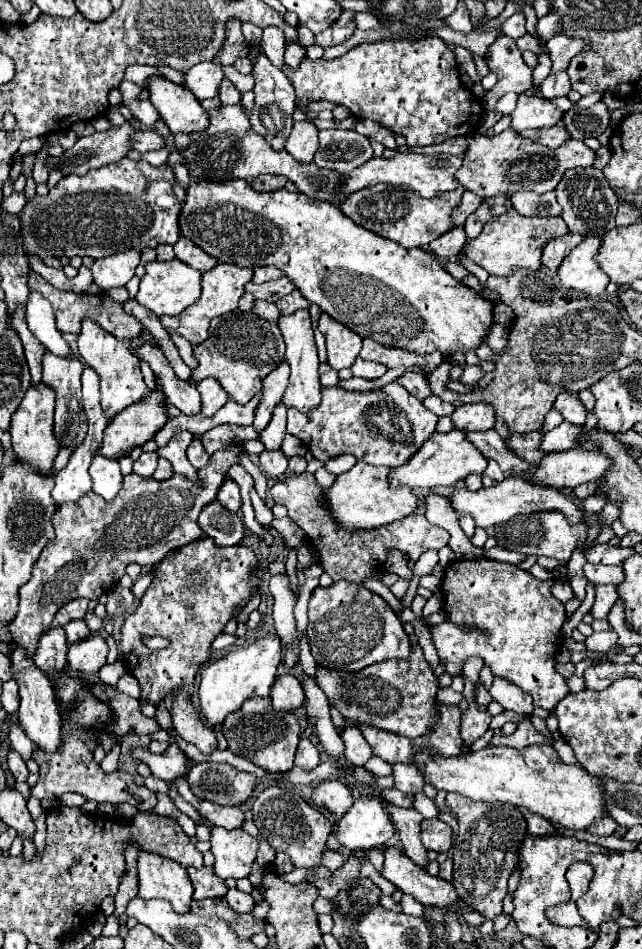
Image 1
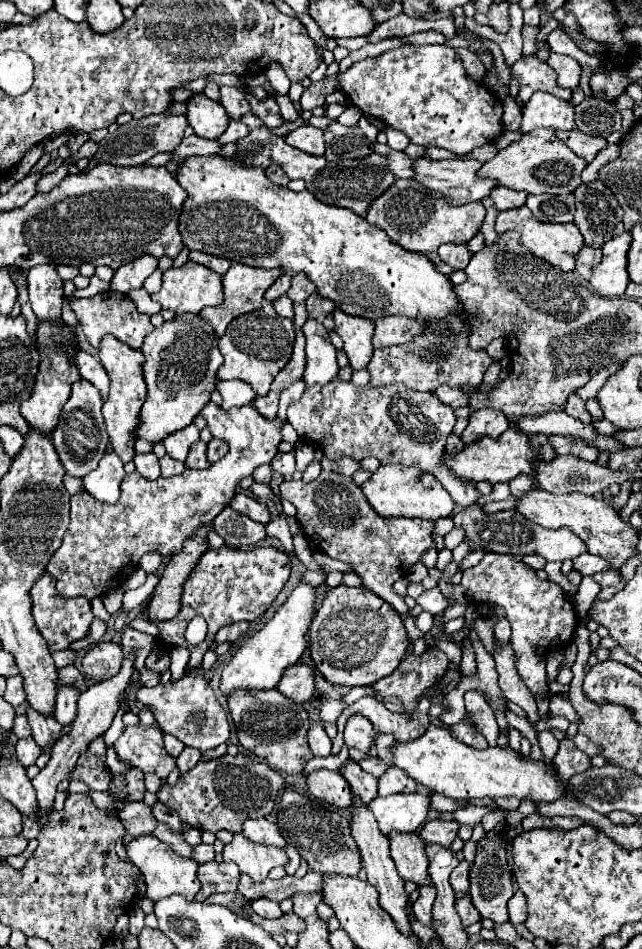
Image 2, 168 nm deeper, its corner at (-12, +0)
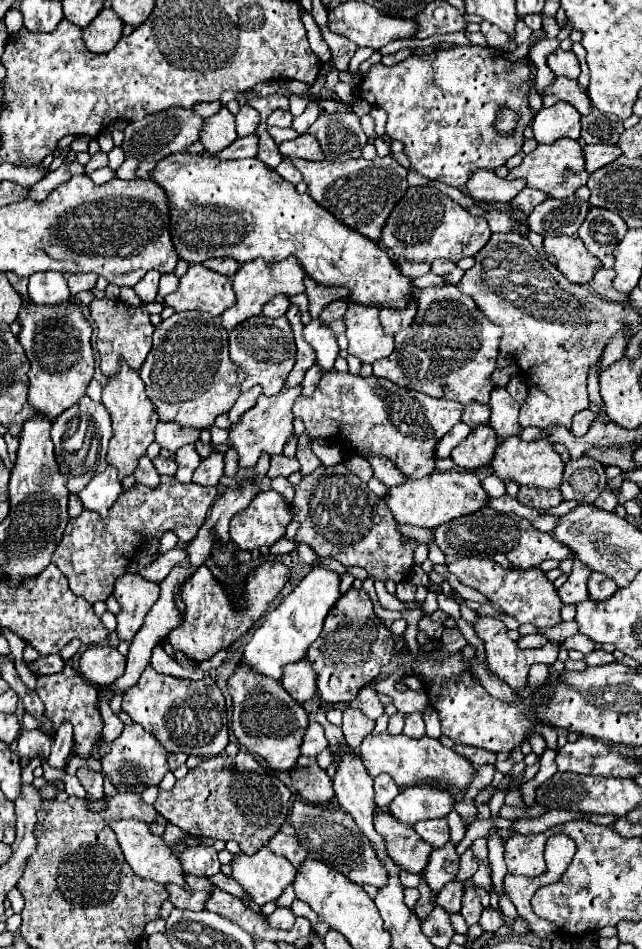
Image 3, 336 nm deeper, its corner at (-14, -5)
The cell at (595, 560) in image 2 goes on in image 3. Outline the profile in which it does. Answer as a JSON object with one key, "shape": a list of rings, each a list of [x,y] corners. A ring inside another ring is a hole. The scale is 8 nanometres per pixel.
{"shape":[[[574,560],[574,570],[570,574],[570,578],[562,584],[562,588],[558,590],[558,596],[562,600],[562,604],[578,604],[582,600],[588,598],[588,590],[586,590],[586,580],[590,576],[590,568],[586,564],[582,564],[580,560]]]}

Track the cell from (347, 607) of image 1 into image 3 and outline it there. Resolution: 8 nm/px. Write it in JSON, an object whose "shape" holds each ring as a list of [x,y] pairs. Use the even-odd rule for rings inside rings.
{"shape":[[[352,588],[330,610],[324,628],[308,648],[308,660],[318,674],[318,696],[322,702],[338,704],[356,698],[358,690],[374,680],[382,666],[392,658],[394,640],[384,622],[374,614],[372,600],[364,590]]]}

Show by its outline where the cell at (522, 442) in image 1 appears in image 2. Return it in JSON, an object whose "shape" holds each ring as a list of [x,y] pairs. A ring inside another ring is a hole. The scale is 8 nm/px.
{"shape":[[[550,435],[548,437],[552,449],[556,451],[556,455],[576,455],[584,461],[596,461],[598,459],[598,449],[588,445],[582,439],[576,437],[562,437],[562,435]]]}

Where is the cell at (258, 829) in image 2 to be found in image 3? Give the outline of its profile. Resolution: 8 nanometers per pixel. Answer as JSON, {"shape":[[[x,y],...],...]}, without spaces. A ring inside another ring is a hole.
{"shape":[[[278,832],[272,840],[270,840],[270,850],[278,856],[284,856],[286,860],[290,860],[294,866],[300,866],[300,862],[308,856],[308,852],[300,846],[298,838],[294,834],[284,834]]]}

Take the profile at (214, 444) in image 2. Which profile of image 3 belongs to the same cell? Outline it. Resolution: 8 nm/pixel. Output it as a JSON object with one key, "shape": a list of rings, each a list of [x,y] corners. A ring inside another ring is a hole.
{"shape":[[[214,452],[210,458],[202,460],[194,472],[194,484],[218,486],[218,480],[224,476],[224,456]]]}

